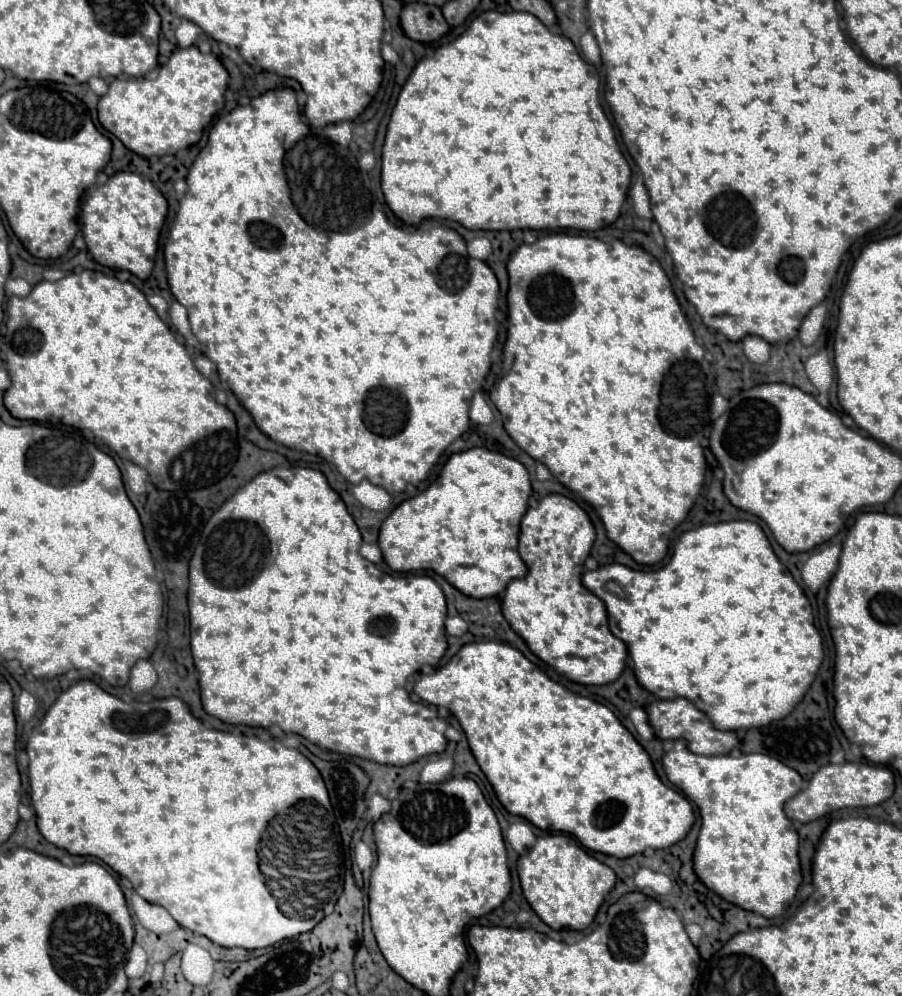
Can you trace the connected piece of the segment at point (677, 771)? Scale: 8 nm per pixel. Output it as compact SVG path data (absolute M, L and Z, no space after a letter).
M682 739L674 741L674 747L664 755L662 765L668 781L676 785L700 809L702 825L694 849L694 871L698 879L710 891L732 905L738 905L768 919L780 917L792 903L802 881L798 859L798 833L794 831L792 821L784 815L784 803L788 797L794 797L800 791L802 777L778 759L762 753L742 753L738 757L694 755L686 749L686 741Z

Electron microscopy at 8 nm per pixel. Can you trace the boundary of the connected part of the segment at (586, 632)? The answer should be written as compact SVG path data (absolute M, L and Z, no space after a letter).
M546 495L538 503L538 507L526 511L520 525L518 553L528 567L528 575L510 581L502 595L502 615L510 623L510 627L526 641L528 649L538 659L554 667L558 673L582 685L604 685L616 681L628 657L626 645L608 629L604 603L582 585L582 569L594 543L594 537L594 527L586 511L576 501L564 495Z

